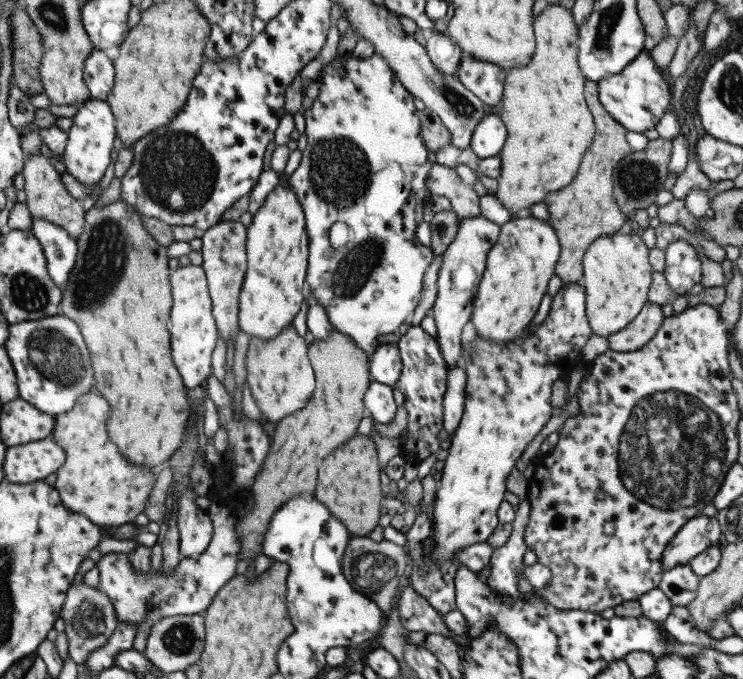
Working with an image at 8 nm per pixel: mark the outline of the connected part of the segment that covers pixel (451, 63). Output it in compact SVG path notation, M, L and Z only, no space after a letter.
M434 30L428 31L425 47L430 60L440 72L457 76L457 68L464 52L450 36Z

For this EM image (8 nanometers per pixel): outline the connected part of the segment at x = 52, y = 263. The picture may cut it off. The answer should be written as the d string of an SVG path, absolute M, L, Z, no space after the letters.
M39 218L33 219L33 225L30 231L42 245L50 278L56 284L59 284L59 286L63 286L64 284L65 288L65 283L77 261L77 239L72 238L63 228L51 222L40 220Z

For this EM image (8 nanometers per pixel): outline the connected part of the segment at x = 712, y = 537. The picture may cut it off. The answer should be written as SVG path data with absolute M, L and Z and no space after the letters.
M698 515L688 520L669 542L663 552L663 570L678 565L688 565L698 553L723 544L722 531L717 517Z

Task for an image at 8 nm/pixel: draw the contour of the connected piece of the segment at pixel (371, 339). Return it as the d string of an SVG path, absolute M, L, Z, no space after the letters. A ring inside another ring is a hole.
M351 52L340 54L334 59L330 65L327 65L320 76L320 90L312 106L306 109L303 114L306 119L306 136L307 145L302 151L300 164L291 175L288 175L288 182L300 204L303 206L305 214L306 228L308 233L309 257L307 264L306 285L307 292L311 292L318 304L326 309L332 327L338 329L338 332L350 336L354 340L354 344L364 350L368 356L376 351L376 347L380 346L382 336L388 334L397 335L403 330L402 323L414 312L414 309L420 302L423 291L423 278L426 269L433 261L435 254L427 246L424 246L416 236L418 225L423 221L422 210L424 206L429 205L432 196L426 181L429 178L431 169L430 158L426 151L425 142L422 140L422 126L420 125L419 111L416 110L414 97L402 86L400 79L394 74L389 64L379 55L374 54L371 57L360 58L354 57ZM335 222L344 222L349 226L351 235L348 244L344 248L335 249L329 239L330 227Z

